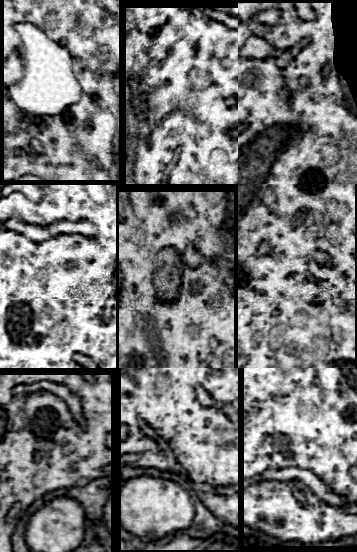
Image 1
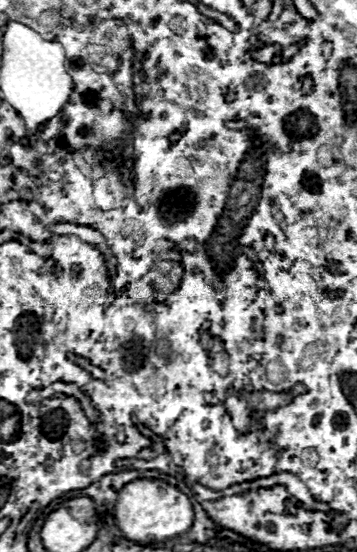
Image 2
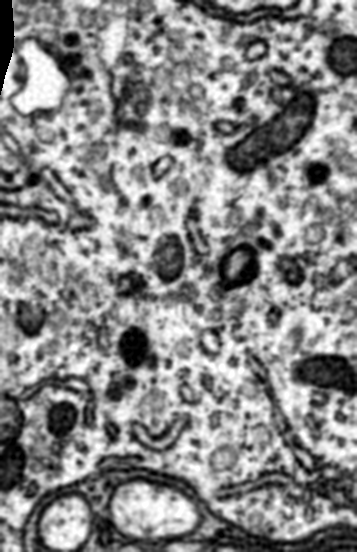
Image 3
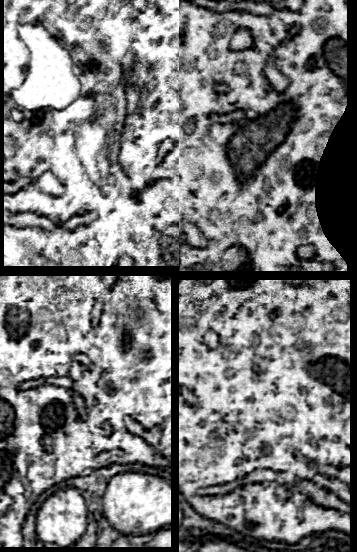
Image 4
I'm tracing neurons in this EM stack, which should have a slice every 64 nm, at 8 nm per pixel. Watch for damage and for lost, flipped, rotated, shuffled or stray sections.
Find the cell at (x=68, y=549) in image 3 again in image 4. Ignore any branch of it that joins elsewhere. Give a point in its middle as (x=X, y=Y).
(x=63, y=519)

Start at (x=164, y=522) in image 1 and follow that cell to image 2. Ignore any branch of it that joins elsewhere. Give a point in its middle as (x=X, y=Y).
(x=147, y=512)

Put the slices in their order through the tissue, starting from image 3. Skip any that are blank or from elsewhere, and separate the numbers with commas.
3, 4, 1, 2

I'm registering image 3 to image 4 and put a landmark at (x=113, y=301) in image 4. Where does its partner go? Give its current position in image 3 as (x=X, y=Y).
(x=122, y=308)

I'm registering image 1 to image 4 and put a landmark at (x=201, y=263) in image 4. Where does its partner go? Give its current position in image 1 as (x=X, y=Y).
(x=202, y=279)

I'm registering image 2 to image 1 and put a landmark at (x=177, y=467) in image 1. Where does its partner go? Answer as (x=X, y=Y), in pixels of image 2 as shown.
(x=174, y=468)

